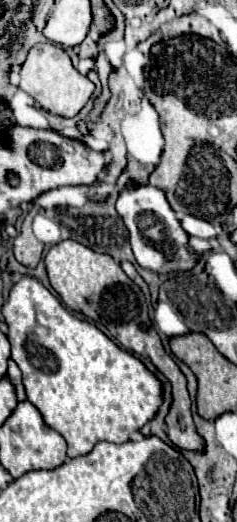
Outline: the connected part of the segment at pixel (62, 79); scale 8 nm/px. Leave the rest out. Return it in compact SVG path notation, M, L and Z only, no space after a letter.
M35 44L29 54L27 54L27 60L23 62L21 70L19 70L19 88L23 92L27 92L29 96L35 98L35 102L49 114L57 114L57 116L65 116L65 118L71 118L75 116L85 104L87 100L91 98L93 94L93 82L87 80L87 76L81 76L69 56L63 52L61 46L55 46L55 44Z

